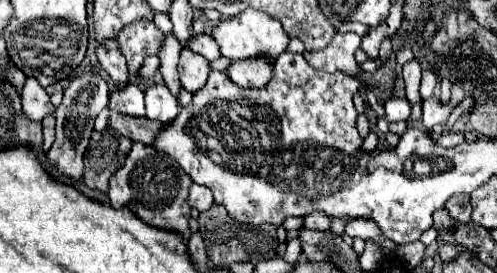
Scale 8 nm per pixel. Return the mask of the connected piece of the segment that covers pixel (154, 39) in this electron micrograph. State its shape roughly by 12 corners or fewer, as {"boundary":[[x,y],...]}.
{"boundary":[[139,19],[117,35],[131,75],[157,55],[163,33]]}

